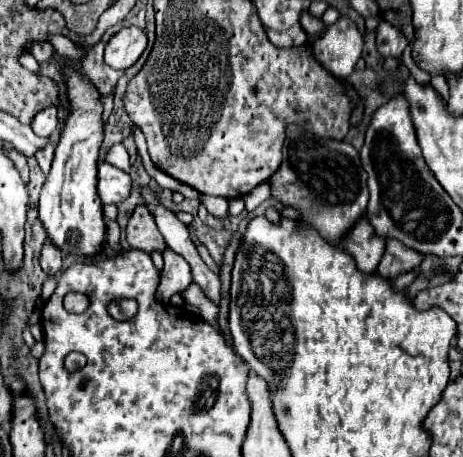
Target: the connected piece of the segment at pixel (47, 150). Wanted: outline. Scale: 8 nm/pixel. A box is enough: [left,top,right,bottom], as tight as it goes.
[34,145,54,173]

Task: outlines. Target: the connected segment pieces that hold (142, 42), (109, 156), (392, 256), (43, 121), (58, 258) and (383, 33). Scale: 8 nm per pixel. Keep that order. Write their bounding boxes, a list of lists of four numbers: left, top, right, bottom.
[[104,27,146,69],[106,143,130,173],[378,239,424,277],[32,107,60,137],[40,241,62,277],[376,19,408,57]]

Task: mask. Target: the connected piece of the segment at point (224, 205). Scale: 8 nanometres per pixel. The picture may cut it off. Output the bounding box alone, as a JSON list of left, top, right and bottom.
[200,195,228,217]

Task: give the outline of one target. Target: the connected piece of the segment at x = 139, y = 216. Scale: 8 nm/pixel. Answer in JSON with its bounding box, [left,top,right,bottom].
[126,205,166,253]

